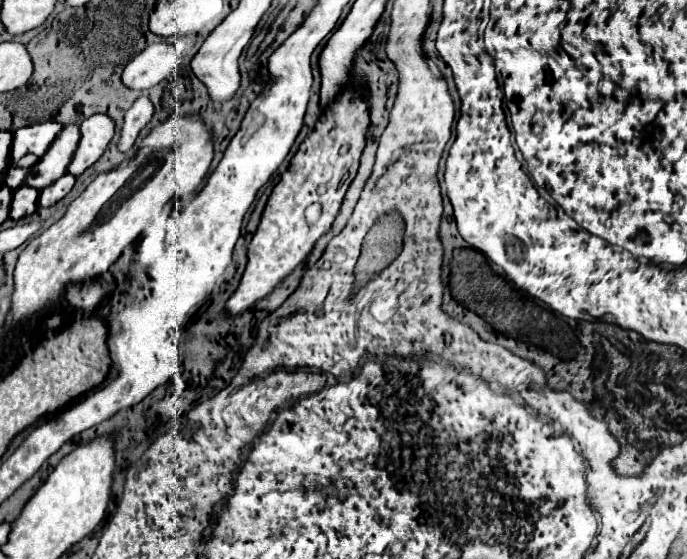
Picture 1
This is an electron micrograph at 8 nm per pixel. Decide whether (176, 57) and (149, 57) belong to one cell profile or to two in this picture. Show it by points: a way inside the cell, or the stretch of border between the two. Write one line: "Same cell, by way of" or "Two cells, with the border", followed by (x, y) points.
Same cell, by way of (162, 59)

